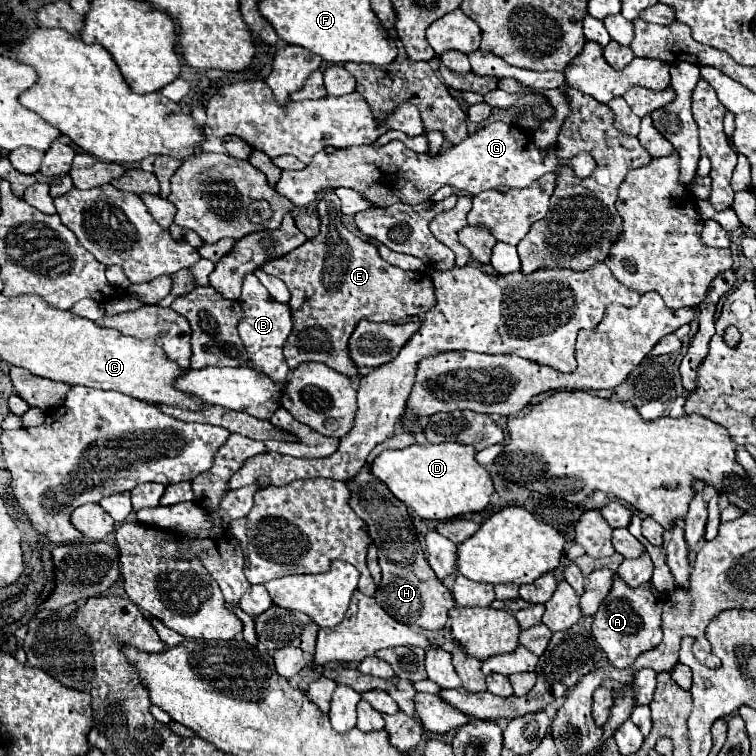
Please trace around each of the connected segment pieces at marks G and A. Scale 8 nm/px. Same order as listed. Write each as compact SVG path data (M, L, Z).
M493 122L469 134L461 144L451 146L437 156L417 154L405 148L399 140L393 140L383 148L351 146L345 150L335 150L333 154L319 152L315 154L313 162L307 164L303 170L283 170L279 182L275 184L275 192L289 198L295 206L309 206L319 192L347 186L365 194L373 202L373 206L383 208L395 202L419 204L427 200L443 184L455 186L457 190L475 196L485 190L497 190L499 186L507 186L509 190L525 188L539 176L547 172L557 172L559 168L571 168L577 178L589 178L595 170L595 158L591 158L591 154L587 152L577 154L567 162L561 162L557 154L557 142L547 146L547 150L539 150L539 146L535 146L533 132L505 122Z
M615 574L611 592L601 602L597 614L593 616L593 638L603 648L607 660L617 668L627 668L635 662L635 658L661 642L661 608L663 594L659 594L651 582L643 586L629 588L627 582Z

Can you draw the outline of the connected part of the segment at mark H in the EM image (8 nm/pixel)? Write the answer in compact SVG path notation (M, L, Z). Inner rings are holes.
M401 432L401 434L387 438L377 448L373 448L365 470L361 470L353 480L347 482L347 486L351 490L349 504L355 510L355 514L359 518L363 518L363 522L367 522L373 544L379 550L379 566L383 572L381 584L375 592L375 600L379 602L379 606L387 614L391 614L395 620L399 620L407 626L417 626L423 630L441 630L447 622L447 612L451 608L455 608L453 594L443 586L443 582L439 582L439 578L435 576L435 572L427 564L425 554L423 554L419 540L417 540L417 532L411 524L407 506L403 502L399 502L387 490L387 486L381 484L377 478L373 478L371 472L367 470L369 464L375 460L375 456L379 456L383 450L405 448L405 446L411 446L413 442L415 442L415 434Z

